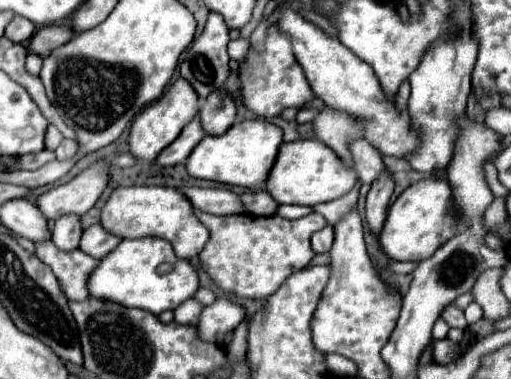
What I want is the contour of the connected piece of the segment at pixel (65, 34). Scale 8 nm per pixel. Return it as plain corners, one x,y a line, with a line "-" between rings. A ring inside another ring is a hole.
51,24
51,26
43,26
37,30
37,34
31,38
31,46
29,50
37,52
39,56
49,56
51,50
55,50
57,46
63,46
65,42
69,42
73,38
73,30
65,24

